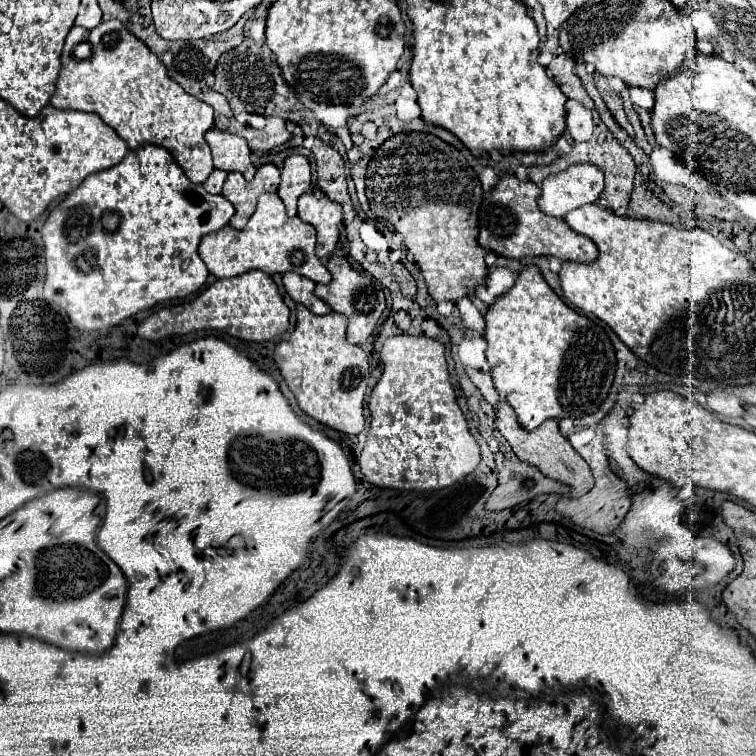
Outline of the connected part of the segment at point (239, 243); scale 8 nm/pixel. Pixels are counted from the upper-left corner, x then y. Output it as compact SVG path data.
M262 194L258 198L256 212L248 220L246 228L234 230L232 226L224 226L212 234L206 234L200 240L198 254L208 266L208 272L216 278L230 278L236 274L244 274L248 270L264 270L266 274L284 274L296 272L314 282L328 284L330 272L314 254L316 246L316 230L302 222L298 216L288 218L284 212L284 202L278 194Z

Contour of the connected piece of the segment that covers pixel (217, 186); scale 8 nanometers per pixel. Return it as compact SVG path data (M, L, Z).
M214 170L202 186L204 186L210 194L220 194L222 184L224 184L224 180L226 180L226 176L228 176L228 172L224 172L224 170Z

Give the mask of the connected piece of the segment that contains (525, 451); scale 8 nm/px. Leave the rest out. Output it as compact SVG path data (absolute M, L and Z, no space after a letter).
M500 402L500 408L496 410L496 428L500 430L500 434L508 440L508 444L512 446L514 454L526 462L526 464L532 464L536 466L544 476L552 478L552 480L558 480L558 482L564 482L570 486L570 498L578 498L582 494L586 494L594 480L592 480L592 472L588 468L588 464L582 460L582 456L572 448L572 444L568 442L566 436L560 434L558 430L558 422L556 420L546 420L542 422L542 426L538 426L536 430L526 430L518 424L516 420L516 412L512 406L508 406L506 402Z

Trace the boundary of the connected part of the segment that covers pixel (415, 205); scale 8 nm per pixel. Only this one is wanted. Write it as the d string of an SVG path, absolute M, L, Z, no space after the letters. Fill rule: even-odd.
M402 132L388 138L374 152L366 168L366 196L370 202L370 210L378 218L386 218L396 228L396 232L404 236L404 246L418 262L428 292L436 302L440 300L454 302L460 296L468 296L476 284L484 284L484 274L488 274L484 256L488 254L488 250L478 246L476 242L478 208L484 192L478 174L472 170L472 166L458 148L426 132Z

